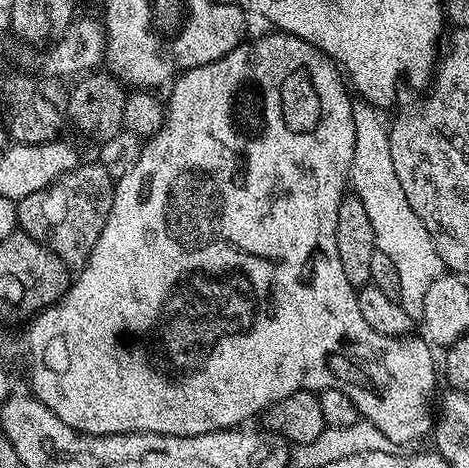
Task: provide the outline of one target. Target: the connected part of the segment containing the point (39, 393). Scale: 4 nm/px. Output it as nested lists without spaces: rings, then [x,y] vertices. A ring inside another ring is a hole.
[[[269,32],[264,34],[263,37],[256,38],[251,45],[249,43],[238,45],[232,51],[228,51],[228,55],[224,55],[212,63],[185,70],[173,82],[172,88],[174,90],[170,93],[170,101],[168,97],[165,102],[166,122],[143,144],[140,159],[136,159],[136,167],[132,167],[132,171],[128,171],[128,175],[117,178],[114,186],[114,202],[112,203],[110,218],[106,221],[106,226],[100,235],[100,239],[96,239],[96,247],[92,247],[92,255],[86,261],[86,264],[77,270],[76,276],[71,280],[70,288],[67,289],[64,296],[55,305],[49,305],[41,313],[33,314],[29,318],[30,326],[22,333],[22,361],[26,364],[27,375],[30,376],[29,392],[37,401],[47,405],[56,415],[60,415],[60,419],[64,419],[64,423],[68,423],[73,429],[79,429],[81,433],[136,432],[195,437],[201,433],[217,433],[224,429],[241,426],[246,423],[242,421],[256,416],[258,412],[259,416],[280,399],[284,399],[301,389],[311,391],[335,389],[336,391],[344,391],[344,395],[348,395],[348,399],[352,399],[352,403],[356,403],[359,414],[365,420],[372,422],[377,429],[384,431],[384,435],[388,435],[388,439],[392,439],[395,446],[406,447],[402,445],[408,444],[409,441],[418,441],[421,437],[429,438],[431,436],[432,413],[430,417],[430,404],[434,401],[434,388],[437,387],[438,381],[440,385],[439,370],[438,373],[434,370],[435,350],[421,336],[418,336],[418,338],[414,337],[415,335],[410,335],[403,339],[401,337],[389,337],[380,331],[372,331],[372,327],[368,327],[368,322],[365,321],[364,315],[360,315],[360,303],[358,302],[356,286],[348,283],[348,278],[344,276],[344,267],[340,267],[340,251],[336,251],[336,215],[342,198],[348,189],[352,157],[356,147],[356,127],[352,121],[354,101],[348,92],[347,82],[344,80],[339,66],[335,65],[331,58],[320,52],[312,43],[308,43],[291,33]]]

